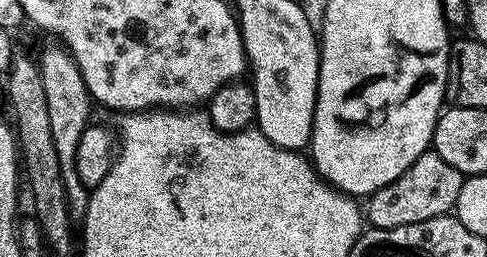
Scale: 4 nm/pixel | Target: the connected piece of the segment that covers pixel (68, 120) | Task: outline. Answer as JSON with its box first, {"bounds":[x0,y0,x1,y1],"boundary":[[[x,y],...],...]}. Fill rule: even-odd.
{"bounds":[37,44,92,224],"boundary":[[[59,44],[44,48],[37,61],[43,78],[43,88],[46,91],[47,110],[50,115],[50,127],[52,142],[55,143],[55,154],[58,155],[60,173],[63,179],[64,190],[67,191],[68,213],[75,224],[82,223],[89,205],[90,189],[83,186],[79,176],[77,164],[77,152],[83,130],[88,128],[91,122],[92,97],[83,82],[83,76],[78,70],[73,57]]]}

